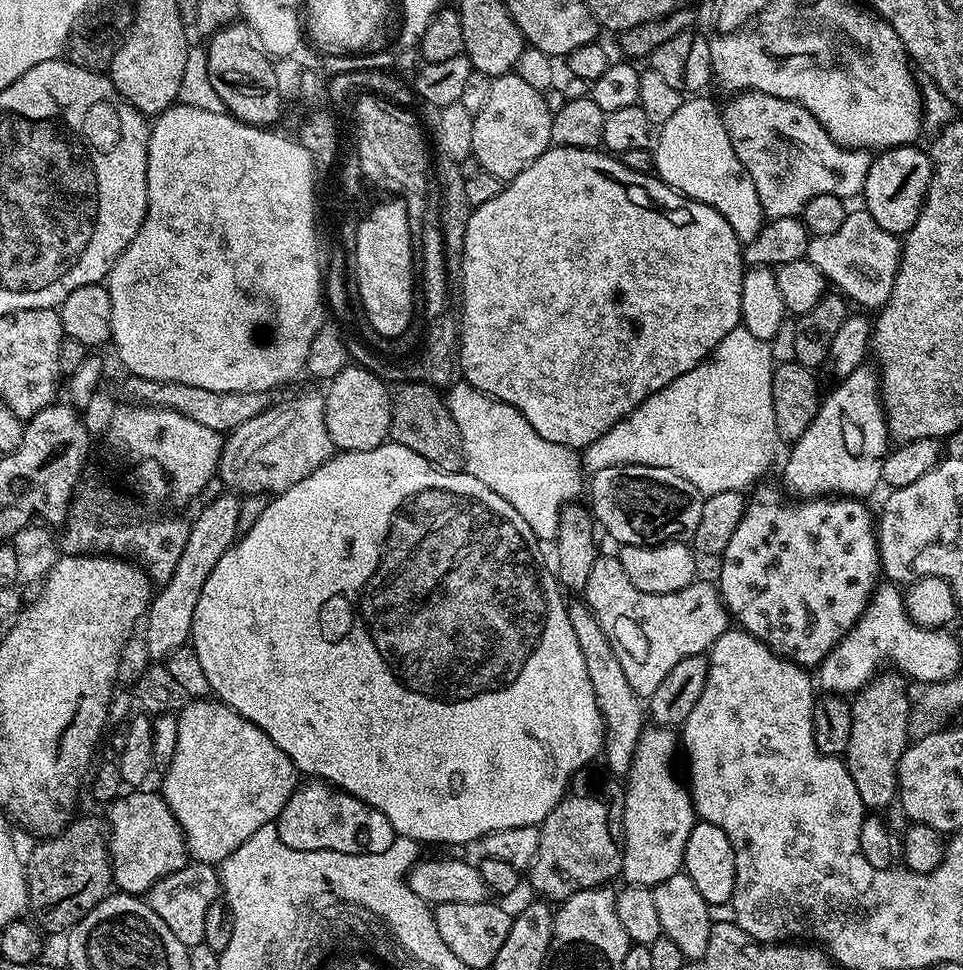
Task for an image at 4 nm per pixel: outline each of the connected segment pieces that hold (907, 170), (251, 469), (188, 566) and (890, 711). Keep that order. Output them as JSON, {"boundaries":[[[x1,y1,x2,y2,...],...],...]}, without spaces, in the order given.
{"boundaries":[[[899,144,896,148,885,148,879,154,872,156,870,170,866,170,866,182,862,193,863,211,868,212,870,218,874,218,874,222,878,222,878,226,882,226,882,230,906,234,914,226,914,222,918,222,918,214,924,205,931,177,932,158,925,149,923,152,920,146,911,144]],[[308,392,305,396,296,396,293,400,284,400,281,404,273,403,261,416,250,418,235,433,224,441,224,452,220,455,218,480,225,484,225,489,245,497,260,496,263,492,282,494,290,486,302,482,306,474,314,474,318,466,322,466,334,454,334,445,330,438,330,430,326,430,326,414,324,413,323,395]],[[236,494,224,495,228,496,214,497,213,500,197,514,196,521,194,519,191,521,186,548,178,560,173,577,165,584,159,585,158,591,152,597,152,603,149,604,146,613,146,623,143,625,145,628,144,639,142,639,142,645,149,650,149,661,163,661,171,652,185,647,185,645,189,643,192,635,192,623,194,622,194,610,198,610,198,597,202,594,202,586,206,586,206,578,210,578,210,570,214,570,214,566,218,566,218,558,222,558,222,554,226,554,226,550,231,548,238,539,238,533,241,531,241,497]],[[900,674,883,675,877,675,865,688,855,693,851,701,850,742,842,757,850,770,852,787,868,810,887,810,897,799,896,771,910,743,908,719,912,716,912,708,914,712,914,704,908,701,909,681]]]}

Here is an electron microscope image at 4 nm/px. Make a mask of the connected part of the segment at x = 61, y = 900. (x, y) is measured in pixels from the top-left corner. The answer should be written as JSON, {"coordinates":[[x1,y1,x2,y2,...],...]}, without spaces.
{"coordinates":[[82,816,73,819,56,836,41,839,37,843,40,845,26,856,30,916,45,933,67,933,114,888,105,821,101,817,99,820,96,816]]}

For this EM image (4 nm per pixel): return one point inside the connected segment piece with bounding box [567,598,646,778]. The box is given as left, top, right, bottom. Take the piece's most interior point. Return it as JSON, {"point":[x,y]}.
{"point":[621,707]}

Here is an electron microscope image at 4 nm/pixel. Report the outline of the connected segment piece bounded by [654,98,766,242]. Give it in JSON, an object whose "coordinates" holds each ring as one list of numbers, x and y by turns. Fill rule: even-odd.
{"coordinates":[[688,98,678,111,670,117,670,122,659,125,658,135,654,140,654,155,656,158,655,175,659,176,662,182,666,182,671,188,677,188,679,192,692,200,702,202,706,206,714,206,726,222,730,222,730,230,741,240,747,242,754,239,758,230,766,223,764,209,758,202,758,190,752,184,750,174,746,166,737,156,732,154,732,143,728,137,728,131,724,125,723,115,712,109,712,104,704,98]]}

